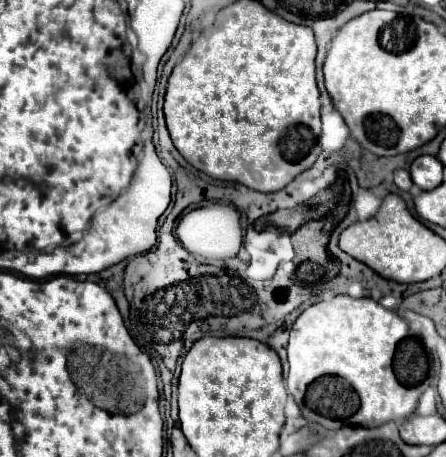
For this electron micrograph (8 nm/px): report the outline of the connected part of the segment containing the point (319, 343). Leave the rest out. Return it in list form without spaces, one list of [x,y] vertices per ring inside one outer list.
[[[348,295],[318,301],[302,311],[290,331],[288,361],[292,369],[288,381],[308,379],[304,407],[338,421],[340,427],[378,427],[412,415],[430,369],[420,337],[414,331],[410,335],[410,327],[400,315],[370,297],[352,299]]]

